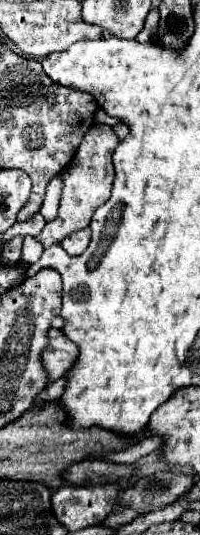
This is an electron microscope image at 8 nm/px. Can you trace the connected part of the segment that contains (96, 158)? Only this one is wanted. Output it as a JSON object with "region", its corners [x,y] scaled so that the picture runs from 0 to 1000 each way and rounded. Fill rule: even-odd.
{"region":[[[475,232],[455,243],[435,243],[365,303],[305,318],[305,336],[315,336],[315,355],[305,355],[305,381],[295,381],[295,400],[275,411],[235,415],[185,449],[215,456],[215,464],[245,464],[265,456],[295,456],[325,441],[345,441],[375,430],[415,430],[445,422],[465,396],[525,381],[525,374],[555,366],[555,348],[575,333],[565,318],[565,284],[595,269],[595,258],[575,254],[555,236]]]}

